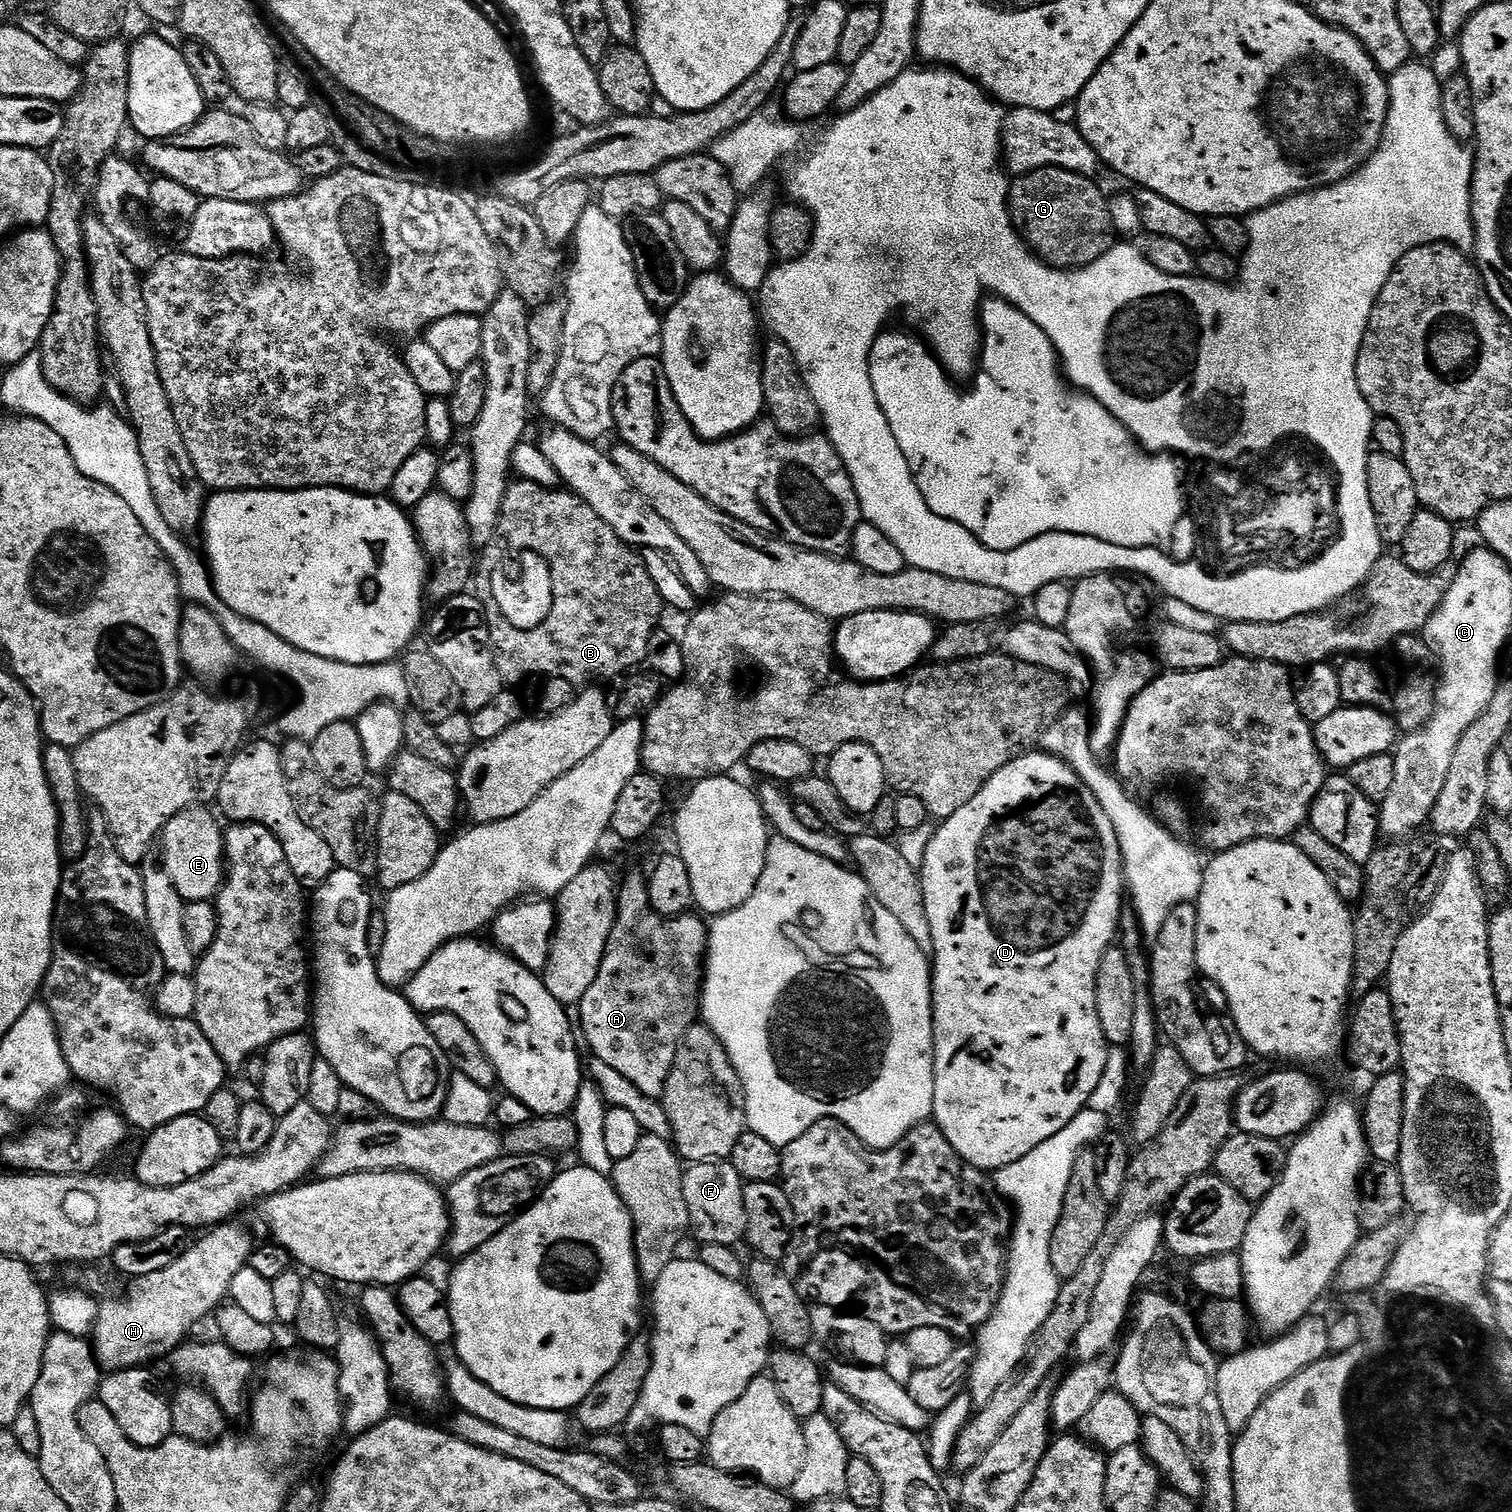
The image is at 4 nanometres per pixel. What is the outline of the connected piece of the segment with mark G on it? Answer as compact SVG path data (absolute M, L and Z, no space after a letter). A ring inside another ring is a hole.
M1039 168L1033 172L1027 172L1025 176L1016 176L1011 181L1008 190L1008 211L1012 214L1012 222L1016 226L1017 232L1024 237L1024 243L1040 257L1041 260L1048 261L1054 268L1088 268L1102 258L1110 249L1115 248L1118 243L1118 235L1115 230L1114 222L1110 216L1110 206L1108 205L1109 197L1104 194L1103 190L1096 185L1097 181L1090 176L1084 176L1081 172L1071 172L1065 168Z

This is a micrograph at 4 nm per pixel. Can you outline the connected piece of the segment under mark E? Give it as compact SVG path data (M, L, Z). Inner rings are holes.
M193 806L182 810L178 814L174 814L174 818L170 818L170 822L165 826L162 833L162 844L164 840L164 860L162 860L162 866L166 870L166 874L170 874L174 890L178 890L178 894L186 902L194 900L211 901L220 893L220 886L224 883L226 875L226 857L224 854L225 829L223 827L220 828L219 822L216 821L217 813L208 811L212 810L204 806Z

